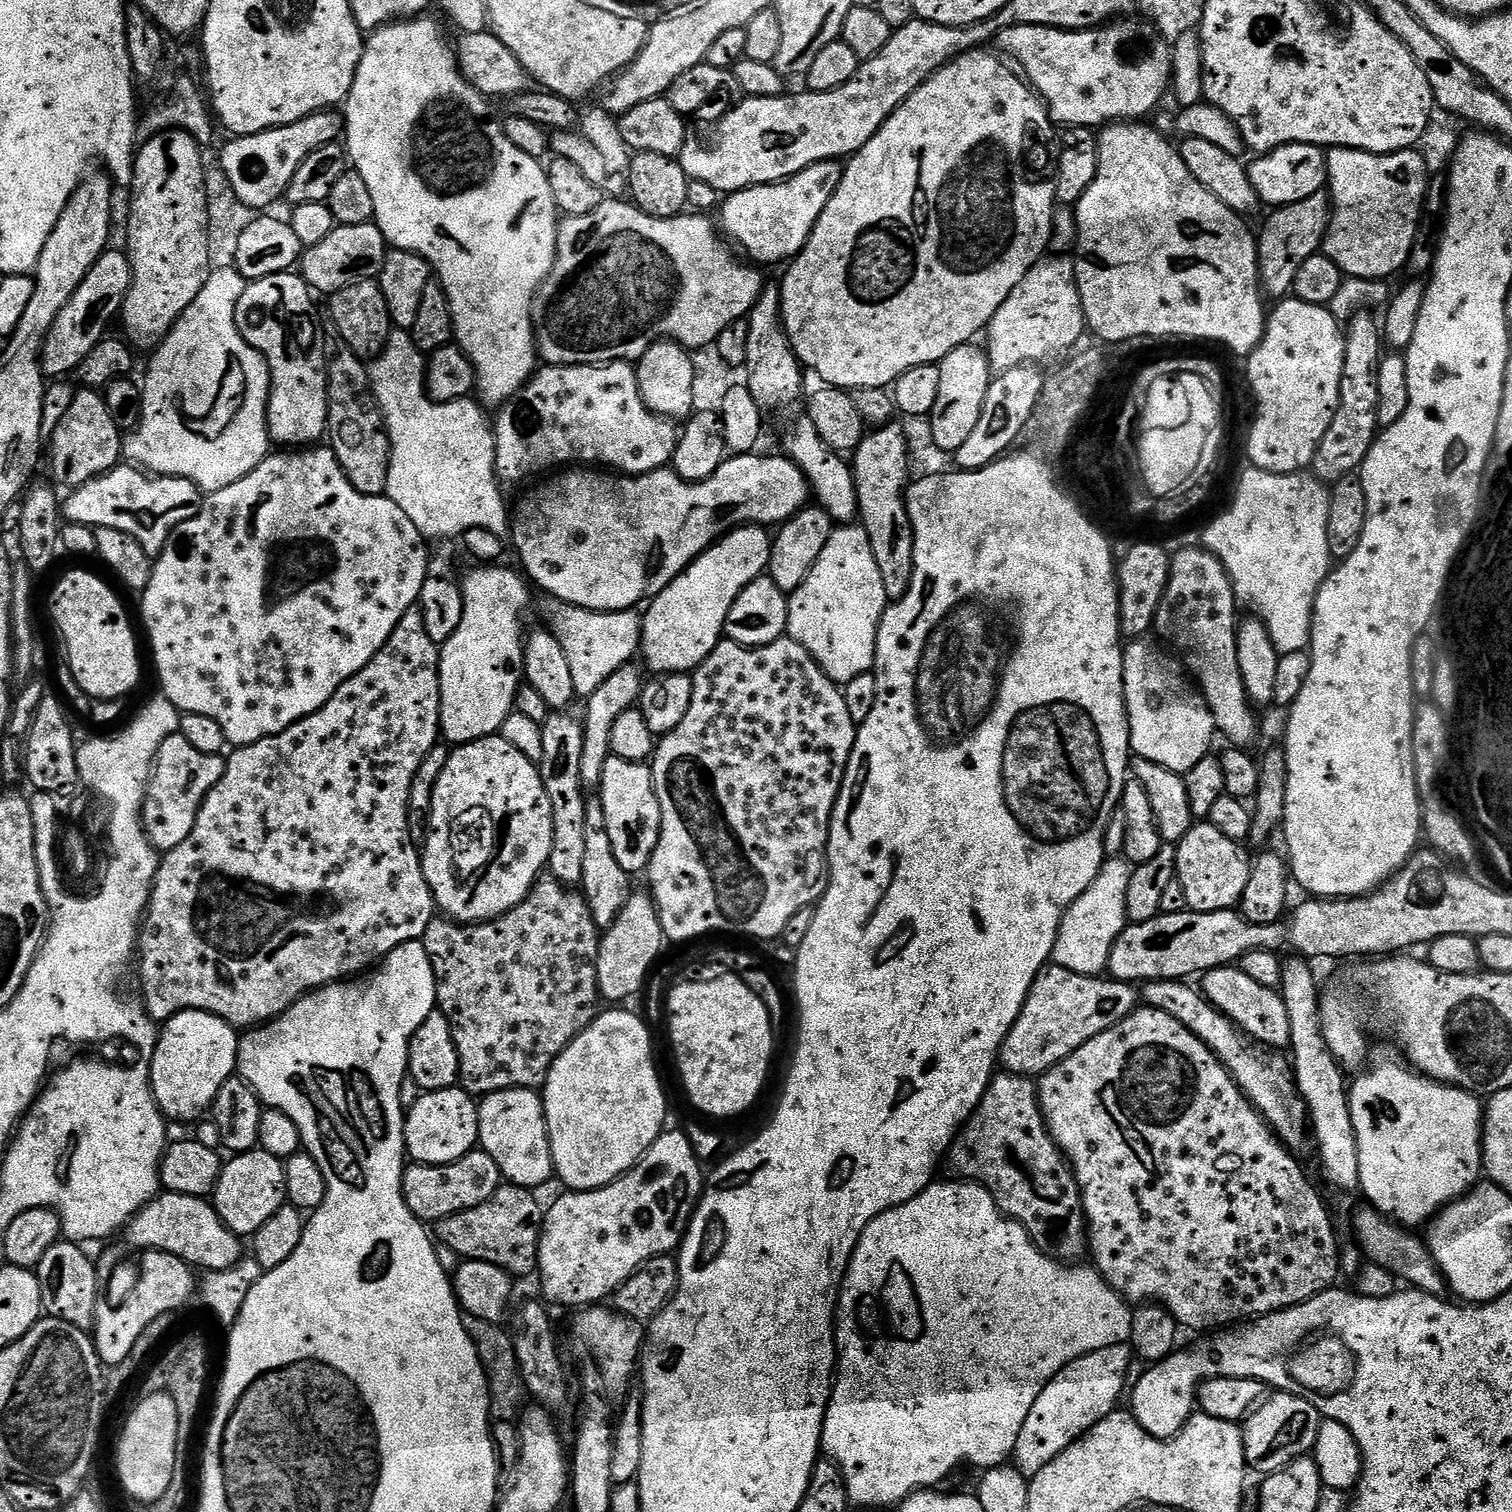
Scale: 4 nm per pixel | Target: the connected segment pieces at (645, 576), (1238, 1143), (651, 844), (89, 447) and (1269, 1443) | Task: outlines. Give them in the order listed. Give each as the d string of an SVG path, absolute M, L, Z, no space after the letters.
M761 454L729 455L721 462L721 465L718 466L717 470L714 471L714 474L710 474L710 476L706 478L704 481L698 481L696 483L692 483L690 481L682 479L682 477L680 477L675 471L673 471L671 467L659 468L658 470L654 470L653 472L647 472L646 474L642 474L641 476L625 476L623 474L609 474L607 471L604 470L589 470L587 467L584 466L577 467L575 470L561 471L559 474L556 474L556 475L561 474L561 476L553 475L551 478L548 478L548 479L553 478L553 480L548 480L545 482L544 485L541 486L541 488L534 489L533 492L530 493L529 496L526 497L525 500L522 501L521 504L517 506L517 508L514 508L514 515L511 517L510 520L511 543L512 540L514 543L516 543L516 552L518 555L520 555L521 562L524 563L525 569L523 568L523 571L526 573L527 579L531 581L531 583L535 585L535 587L537 584L537 586L540 587L542 591L549 592L549 594L552 596L557 596L555 598L557 601L563 602L565 604L572 604L574 607L588 608L590 611L596 611L596 612L624 612L628 609L635 609L638 606L636 604L642 603L641 605L643 605L645 602L651 601L652 597L657 596L662 589L664 589L666 586L670 586L670 582L674 582L674 578L678 578L680 575L682 575L682 573L685 572L686 569L688 569L688 567L691 566L691 564L694 563L696 559L698 559L701 556L701 554L705 552L705 550L707 550L711 544L716 543L716 541L719 540L720 537L723 536L725 532L731 532L732 529L741 526L769 526L768 524L773 524L773 526L779 526L783 524L784 521L790 519L790 517L792 516L795 516L797 512L802 511L804 507L806 507L806 505L809 503L810 500L810 485L808 479L805 478L804 476L804 471L800 469L800 467L798 467L798 465L794 463L794 461L788 459L787 455L784 454L779 454L780 456L760 456L760 455Z
M1147 1006L1137 1007L1125 1020L1090 1038L1090 1042L1074 1050L1074 1054L1043 1073L1038 1080L1038 1095L1044 1124L1057 1148L1064 1153L1080 1187L1084 1219L1088 1221L1091 1263L1101 1278L1125 1300L1136 1306L1155 1302L1175 1318L1181 1329L1197 1328L1200 1334L1204 1334L1280 1312L1283 1308L1293 1308L1311 1296L1327 1292L1337 1283L1336 1275L1339 1277L1342 1269L1336 1248L1336 1232L1332 1229L1323 1198L1300 1169L1296 1161L1299 1159L1280 1143L1276 1133L1268 1127L1268 1121L1249 1102L1220 1059L1193 1032L1186 1030L1182 1022L1170 1018L1170 1014Z
M609 755L606 766L602 766L598 791L598 799L602 802L602 810L606 814L610 846L614 846L614 858L618 858L618 866L622 866L622 870L630 874L643 873L658 846L662 822L651 767L639 760Z
M96 390L77 391L70 411L58 422L58 430L50 437L52 444L52 472L57 485L65 484L65 489L80 488L86 482L97 480L122 460L122 430L110 418L108 404Z
M1273 1391L1259 1407L1248 1413L1242 1424L1249 1469L1259 1474L1277 1472L1290 1462L1307 1457L1318 1438L1321 1419L1320 1411L1306 1397L1295 1396L1293 1392Z

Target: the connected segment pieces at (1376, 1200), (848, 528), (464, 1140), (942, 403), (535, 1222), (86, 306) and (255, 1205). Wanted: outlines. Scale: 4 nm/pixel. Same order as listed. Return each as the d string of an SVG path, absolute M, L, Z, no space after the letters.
M1384 1060L1380 1068L1372 1068L1369 1072L1361 1071L1356 1081L1351 1081L1350 1091L1348 1093L1348 1105L1350 1114L1354 1122L1354 1134L1358 1138L1358 1174L1360 1175L1360 1192L1365 1196L1367 1203L1387 1216L1389 1220L1395 1220L1396 1223L1404 1225L1409 1230L1419 1229L1427 1225L1432 1217L1440 1209L1445 1208L1448 1204L1453 1204L1461 1196L1472 1191L1477 1184L1481 1183L1482 1173L1484 1172L1484 1146L1482 1137L1484 1134L1484 1109L1481 1097L1475 1092L1468 1092L1464 1088L1456 1088L1452 1084L1440 1084L1436 1080L1430 1079L1429 1076L1423 1076L1415 1068L1407 1063L1399 1064L1396 1060Z
M856 522L833 527L826 546L822 546L822 554L802 584L788 596L787 639L806 646L806 650L810 650L812 657L820 663L820 669L836 684L843 686L858 678L858 674L873 671L880 620L889 603L886 586L882 586L882 570L878 570L864 527Z
M459 1086L421 1094L404 1118L407 1155L418 1164L449 1164L462 1158L477 1147L479 1113L477 1101Z
M966 343L956 348L939 363L942 382L938 386L938 402L934 402L931 422L934 440L944 451L955 453L970 438L978 418L982 414L982 402L986 402L986 394L994 376L985 351L980 347Z
M501 1183L500 1188L482 1206L435 1221L434 1236L441 1245L457 1252L464 1260L490 1262L506 1270L514 1278L528 1276L537 1271L540 1231L544 1228L545 1209L535 1200L533 1193L516 1184Z
M105 251L103 256L86 274L82 286L74 290L74 298L66 302L62 314L54 322L44 339L44 351L42 353L42 367L45 377L64 378L67 374L75 373L76 367L98 346L98 342L105 339L108 323L121 315L124 300L128 297L128 287L132 284L132 267L127 255L123 251Z
M263 1150L242 1152L231 1159L221 1167L210 1203L235 1236L250 1238L286 1203L284 1161Z

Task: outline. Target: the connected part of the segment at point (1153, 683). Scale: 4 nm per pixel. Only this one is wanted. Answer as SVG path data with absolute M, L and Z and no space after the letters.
M1136 638L1129 643L1132 645L1124 648L1124 705L1128 711L1131 751L1141 760L1149 760L1158 766L1169 768L1171 772L1183 774L1198 766L1198 762L1209 755L1212 735L1215 737L1218 729L1208 703L1190 683L1181 665L1163 647L1155 648L1148 642L1147 639Z

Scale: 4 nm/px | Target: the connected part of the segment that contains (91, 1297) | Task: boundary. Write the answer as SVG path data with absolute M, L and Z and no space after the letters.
M62 1238L57 1244L50 1246L50 1250L46 1250L42 1262L38 1262L34 1271L42 1286L45 1313L54 1318L62 1318L62 1322L70 1322L70 1326L88 1330L96 1323L96 1299L100 1296L102 1276L98 1271L97 1261L91 1260L80 1248L83 1247L79 1243Z

